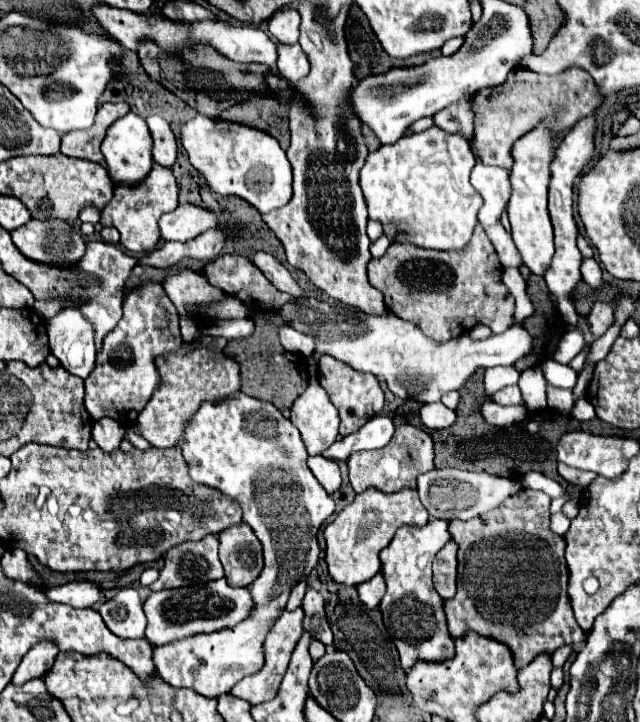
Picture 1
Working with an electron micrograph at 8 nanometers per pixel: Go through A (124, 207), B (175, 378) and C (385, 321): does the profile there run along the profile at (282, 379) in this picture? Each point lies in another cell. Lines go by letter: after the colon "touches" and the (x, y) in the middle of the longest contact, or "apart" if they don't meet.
A: apart
B: touches (237, 365)
C: touches (281, 317)

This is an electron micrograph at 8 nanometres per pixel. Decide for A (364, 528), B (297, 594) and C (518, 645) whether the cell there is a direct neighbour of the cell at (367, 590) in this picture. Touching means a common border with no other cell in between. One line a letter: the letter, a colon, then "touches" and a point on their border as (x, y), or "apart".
A: touches (369, 578)
B: apart
C: apart

